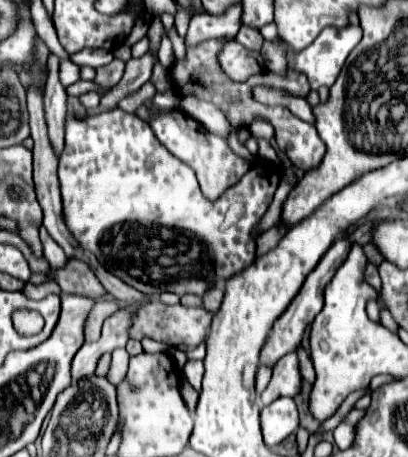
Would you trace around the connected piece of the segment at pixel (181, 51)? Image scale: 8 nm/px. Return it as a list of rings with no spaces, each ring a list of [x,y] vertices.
[[[172,29],[172,31],[168,33],[168,37],[170,37],[170,41],[172,41],[174,55],[176,55],[176,57],[182,61],[182,59],[184,59],[184,55],[186,55],[186,45],[184,45],[184,39],[182,39],[182,37],[178,37],[176,29]]]

